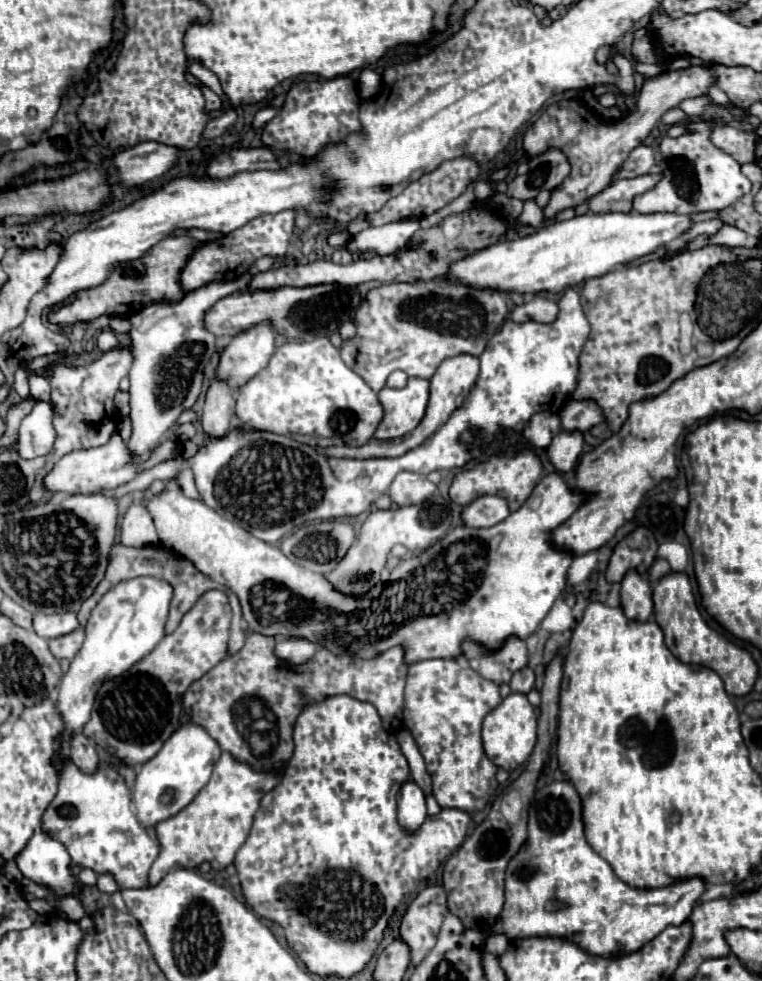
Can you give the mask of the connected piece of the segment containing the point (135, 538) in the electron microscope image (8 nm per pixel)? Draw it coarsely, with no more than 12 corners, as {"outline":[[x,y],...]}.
{"outline":[[143,504],[121,522],[123,546],[157,544],[157,530]]}

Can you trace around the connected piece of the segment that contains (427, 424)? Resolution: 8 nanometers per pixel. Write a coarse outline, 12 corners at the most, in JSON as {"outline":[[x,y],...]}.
{"outline":[[447,358],[431,378],[419,426],[393,440],[317,448],[335,458],[397,458],[431,438],[463,404],[479,358]]}

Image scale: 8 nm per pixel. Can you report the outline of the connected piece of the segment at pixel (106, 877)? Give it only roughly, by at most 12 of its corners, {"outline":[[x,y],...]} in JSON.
{"outline":[[113,874],[97,876],[97,888],[113,894],[119,890]]}

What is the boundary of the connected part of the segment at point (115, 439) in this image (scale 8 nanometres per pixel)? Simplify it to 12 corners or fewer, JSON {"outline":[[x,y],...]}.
{"outline":[[119,434],[97,448],[65,454],[45,490],[111,492],[147,468],[175,458],[165,440],[133,462]]}

